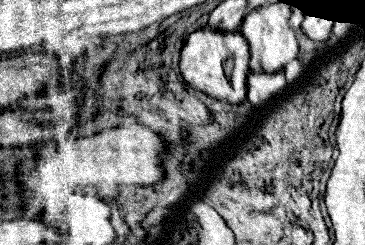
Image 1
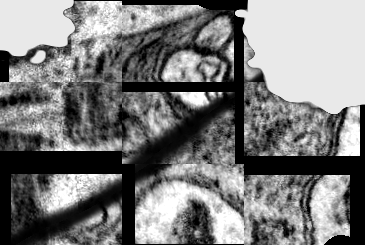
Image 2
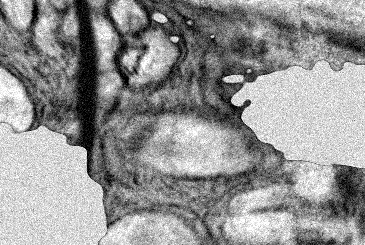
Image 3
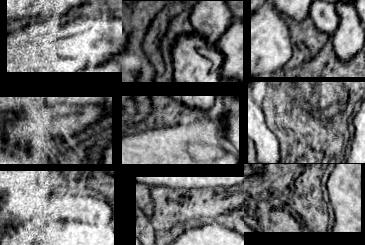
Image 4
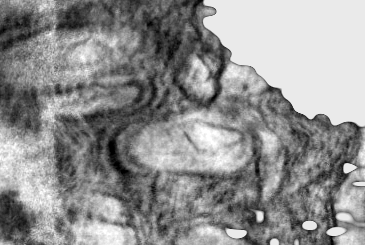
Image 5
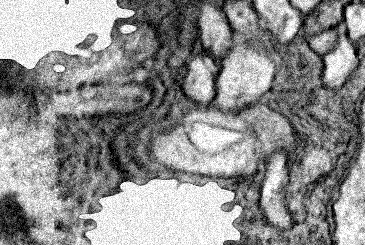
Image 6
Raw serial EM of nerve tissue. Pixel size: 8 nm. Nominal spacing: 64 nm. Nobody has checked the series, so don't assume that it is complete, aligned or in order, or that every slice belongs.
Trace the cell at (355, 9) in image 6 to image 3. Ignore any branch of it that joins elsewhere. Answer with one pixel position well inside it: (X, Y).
(18, 4)

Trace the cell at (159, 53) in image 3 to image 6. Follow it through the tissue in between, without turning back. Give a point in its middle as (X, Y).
(199, 86)

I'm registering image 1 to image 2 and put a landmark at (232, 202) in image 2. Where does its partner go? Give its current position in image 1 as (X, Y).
(213, 206)

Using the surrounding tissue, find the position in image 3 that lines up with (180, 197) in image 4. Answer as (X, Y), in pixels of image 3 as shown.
(171, 188)

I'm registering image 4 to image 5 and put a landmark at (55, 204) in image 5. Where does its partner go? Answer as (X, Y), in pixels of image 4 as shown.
(45, 212)

